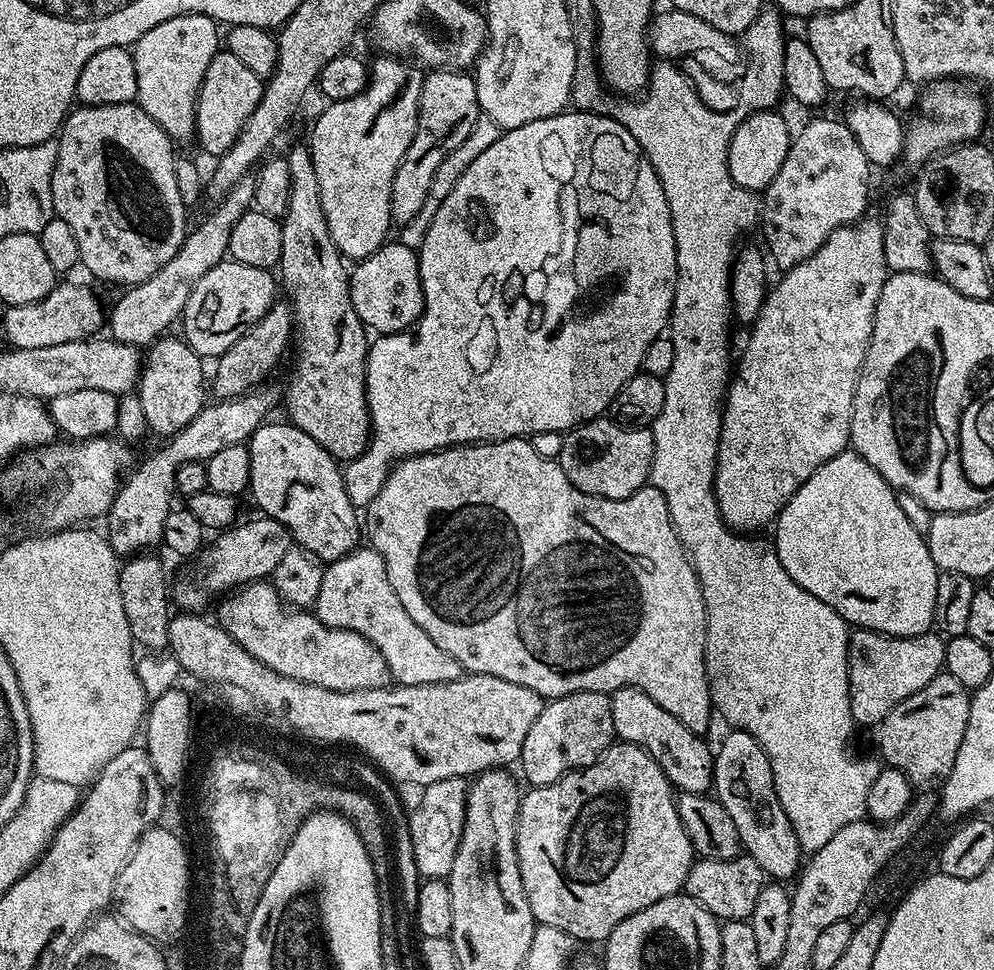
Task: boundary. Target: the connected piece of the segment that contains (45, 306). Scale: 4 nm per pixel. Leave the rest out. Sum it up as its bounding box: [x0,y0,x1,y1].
[4,283,106,350]

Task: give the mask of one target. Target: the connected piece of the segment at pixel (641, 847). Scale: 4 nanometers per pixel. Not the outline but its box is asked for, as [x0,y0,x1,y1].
[516,742,694,942]

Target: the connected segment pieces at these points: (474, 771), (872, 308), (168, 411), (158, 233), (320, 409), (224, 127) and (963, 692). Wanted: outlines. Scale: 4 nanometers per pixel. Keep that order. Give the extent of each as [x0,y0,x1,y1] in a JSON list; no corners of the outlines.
[[167,611,546,786],[714,218,889,534],[138,335,206,438],[52,102,190,286],[278,144,372,462],[195,50,265,158],[879,670,971,786]]

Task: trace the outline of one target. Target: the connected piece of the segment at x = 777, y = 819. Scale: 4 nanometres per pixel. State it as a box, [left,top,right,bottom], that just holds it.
[712,730,802,882]

